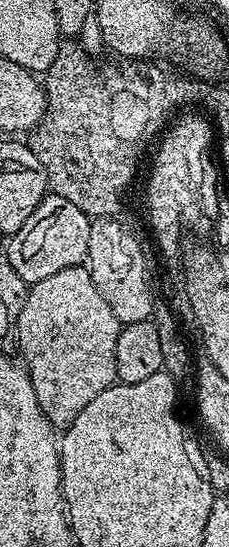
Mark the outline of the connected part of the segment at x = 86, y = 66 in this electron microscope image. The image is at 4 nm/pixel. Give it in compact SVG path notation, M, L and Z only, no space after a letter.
M60 41L57 56L45 72L47 111L39 125L30 131L29 145L33 156L41 160L41 168L45 168L50 193L65 196L65 200L77 204L81 212L94 220L116 217L112 210L107 210L107 206L125 202L125 192L139 170L139 161L147 145L151 141L154 143L168 129L169 119L139 118L139 114L135 114L135 102L127 102L127 90L111 90L111 82L123 82L123 78L131 78L131 74L139 70L139 60L129 60L120 66L95 66L91 58L92 55L85 52L78 41Z

